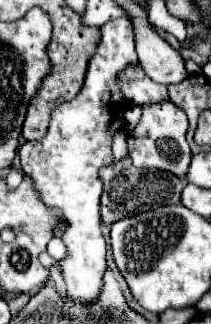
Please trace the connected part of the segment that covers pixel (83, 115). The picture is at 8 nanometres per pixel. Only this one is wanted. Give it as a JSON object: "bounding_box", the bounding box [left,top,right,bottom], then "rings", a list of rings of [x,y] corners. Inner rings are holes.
{"bounding_box":[19,18,137,304],"rings":[[[117,18],[115,22],[107,22],[99,28],[99,34],[101,34],[101,38],[97,42],[95,54],[91,54],[91,58],[89,58],[85,82],[83,82],[79,94],[71,102],[63,102],[61,106],[55,108],[55,112],[51,114],[47,136],[41,142],[25,142],[23,146],[19,146],[19,160],[21,160],[23,174],[33,180],[35,190],[39,190],[43,204],[61,212],[61,218],[65,224],[65,228],[61,232],[61,240],[67,246],[67,256],[63,260],[59,260],[59,266],[61,266],[63,278],[67,282],[69,298],[83,302],[83,304],[93,302],[99,296],[101,286],[103,286],[101,278],[105,272],[105,240],[101,234],[101,212],[99,212],[99,198],[101,198],[103,186],[101,186],[97,172],[101,166],[111,164],[113,136],[119,130],[123,130],[123,126],[125,126],[123,112],[127,110],[129,102],[123,96],[123,90],[119,86],[119,72],[125,70],[127,66],[137,64],[133,26],[129,20]]]}

